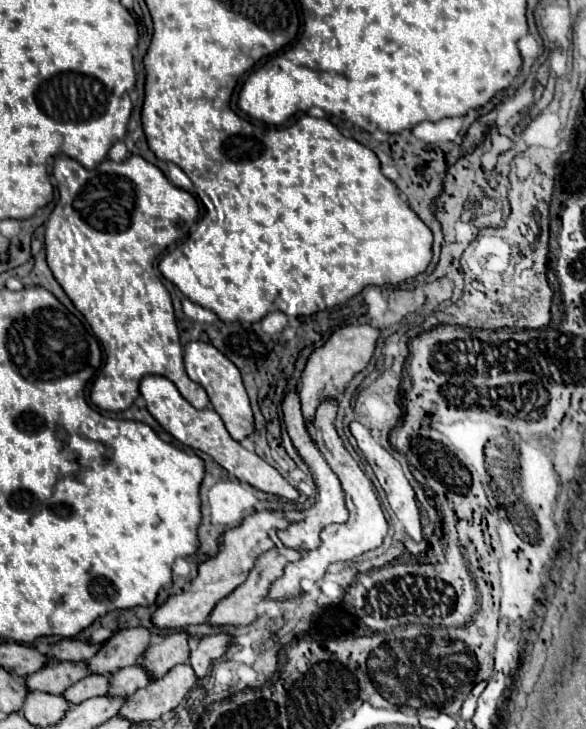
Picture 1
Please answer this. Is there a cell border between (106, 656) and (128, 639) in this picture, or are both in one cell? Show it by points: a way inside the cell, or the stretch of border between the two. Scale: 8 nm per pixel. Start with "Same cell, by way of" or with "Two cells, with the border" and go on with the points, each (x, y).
Same cell, by way of (113, 641)

